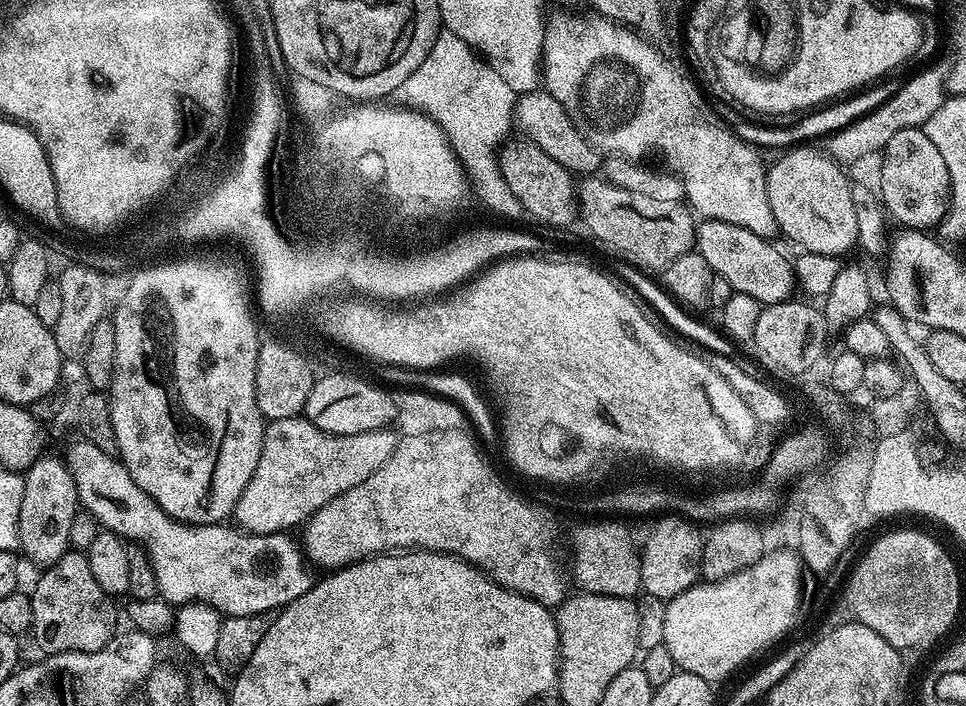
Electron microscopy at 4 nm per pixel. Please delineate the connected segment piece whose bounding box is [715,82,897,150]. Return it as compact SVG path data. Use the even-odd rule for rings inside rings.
M888 82L877 83L875 86L869 87L867 90L860 90L855 94L849 95L847 98L841 99L839 102L832 102L827 106L817 107L815 110L801 115L799 119L797 119L801 120L798 121L793 128L771 128L768 124L755 124L754 121L747 120L747 118L752 118L745 115L745 113L732 102L718 105L716 108L717 114L715 113L715 115L719 117L727 127L731 128L741 140L755 146L757 149L765 150L764 148L780 148L779 150L784 150L789 146L796 146L801 142L811 141L808 140L811 136L822 136L822 138L827 137L829 134L837 132L840 128L845 128L846 125L853 124L858 117L864 116L868 112L872 112L878 106L882 106L894 93L896 93L897 89L895 83L884 83Z

